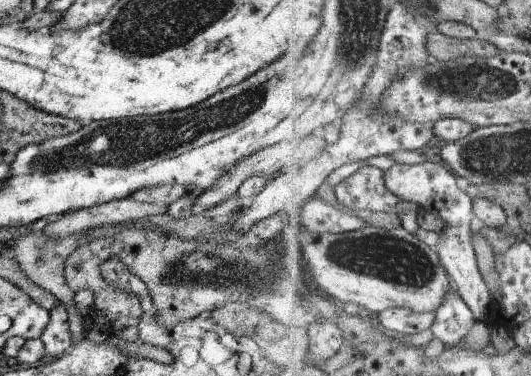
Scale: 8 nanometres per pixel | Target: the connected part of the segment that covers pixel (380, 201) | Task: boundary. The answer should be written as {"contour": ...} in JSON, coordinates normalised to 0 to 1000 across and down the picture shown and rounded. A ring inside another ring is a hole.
{"contour":[[[695,439],[652,471],[618,521],[653,553],[701,564],[734,566],[753,537],[753,524],[727,500],[723,455]]]}

